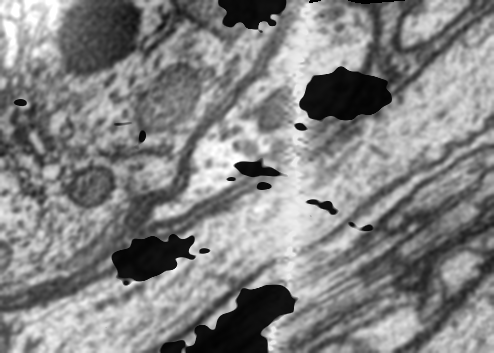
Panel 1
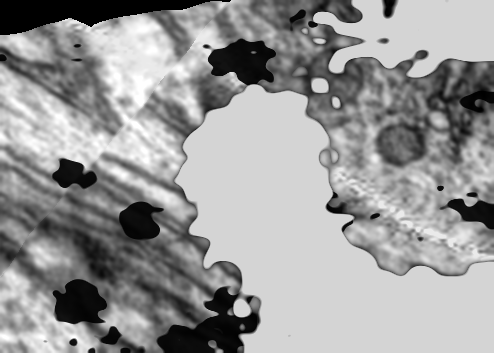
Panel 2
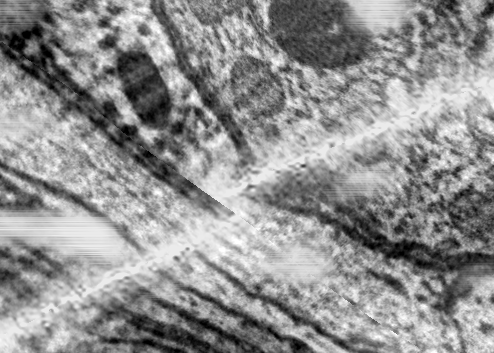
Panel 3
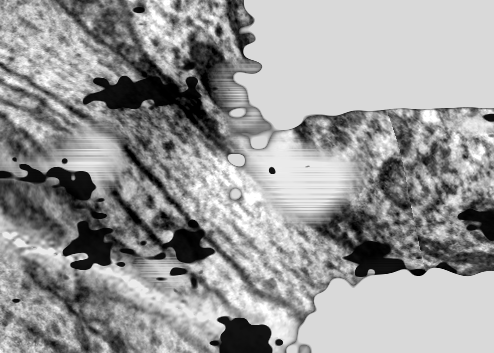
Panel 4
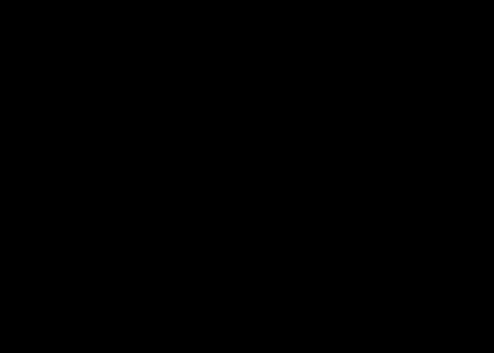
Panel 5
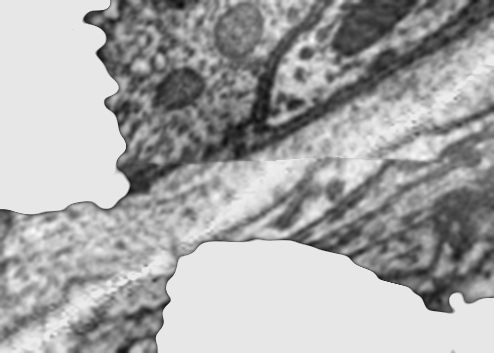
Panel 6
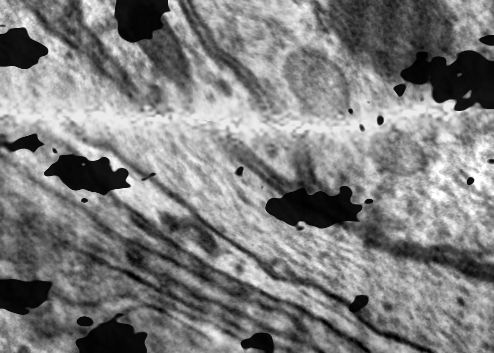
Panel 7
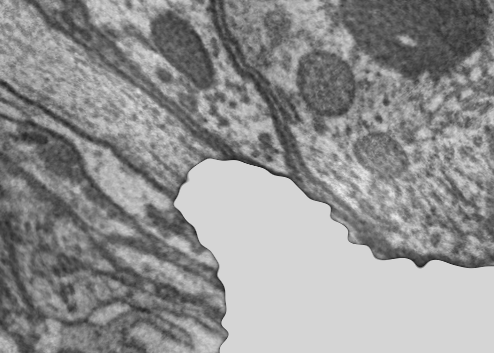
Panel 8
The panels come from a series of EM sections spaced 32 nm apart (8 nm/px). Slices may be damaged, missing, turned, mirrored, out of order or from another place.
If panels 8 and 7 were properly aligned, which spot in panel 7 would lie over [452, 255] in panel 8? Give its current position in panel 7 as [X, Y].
[459, 245]

